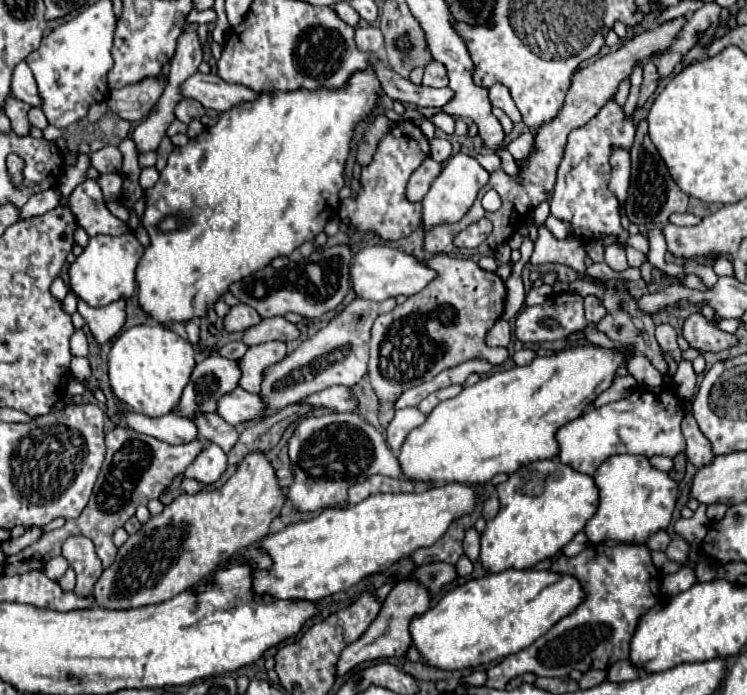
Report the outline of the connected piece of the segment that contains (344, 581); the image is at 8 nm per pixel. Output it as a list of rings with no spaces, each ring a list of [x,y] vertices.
[[[450,483],[446,487],[432,487],[420,493],[374,495],[358,505],[324,509],[318,517],[310,521],[286,525],[282,531],[272,533],[256,543],[258,549],[270,555],[272,567],[268,569],[252,567],[252,591],[256,595],[270,595],[272,599],[282,599],[282,601],[320,601],[338,591],[346,591],[360,579],[372,573],[386,571],[392,563],[414,553],[416,549],[434,545],[446,533],[448,525],[454,519],[474,509],[474,499],[478,491],[480,491],[478,485],[466,487],[460,483]]]

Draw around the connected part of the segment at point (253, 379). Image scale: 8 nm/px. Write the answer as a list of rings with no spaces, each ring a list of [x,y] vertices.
[[[268,341],[254,345],[246,351],[246,355],[238,361],[242,377],[240,377],[240,387],[246,389],[248,393],[260,393],[262,377],[264,371],[270,365],[276,365],[286,357],[286,345],[282,341]]]

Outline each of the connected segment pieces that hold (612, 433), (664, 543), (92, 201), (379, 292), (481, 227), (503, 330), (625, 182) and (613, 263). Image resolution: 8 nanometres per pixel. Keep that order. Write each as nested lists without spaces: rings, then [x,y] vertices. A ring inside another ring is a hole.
[[[646,385],[636,387],[630,397],[608,403],[600,409],[590,409],[578,419],[566,423],[558,433],[558,445],[560,455],[558,461],[570,465],[572,469],[592,475],[602,461],[606,461],[612,455],[664,455],[664,457],[676,457],[686,449],[686,439],[682,437],[680,423],[684,419],[684,403],[682,399],[670,389],[652,389]]]
[[[656,531],[656,533],[652,533],[650,537],[648,537],[648,541],[646,541],[646,545],[648,545],[648,549],[658,549],[658,551],[664,551],[666,547],[668,547],[668,543],[670,543],[670,537],[668,537],[668,533],[666,531]]]
[[[86,179],[70,195],[70,209],[78,221],[80,227],[86,229],[88,235],[122,235],[128,229],[128,225],[120,219],[116,219],[104,205],[102,191],[96,179]]]
[[[374,245],[374,247],[364,247],[360,253],[354,255],[352,265],[350,265],[350,277],[352,277],[352,287],[362,299],[372,299],[372,301],[384,301],[388,297],[412,297],[414,293],[420,293],[438,273],[424,265],[422,259],[404,253],[400,249],[388,247],[388,245]]]
[[[482,219],[482,221],[478,221],[478,223],[472,223],[470,227],[466,227],[464,231],[460,231],[458,235],[456,235],[456,239],[454,239],[454,245],[456,247],[468,247],[468,249],[474,249],[474,247],[478,247],[486,237],[488,237],[488,233],[492,233],[492,225],[490,225],[490,221],[488,219]]]
[[[498,319],[496,325],[488,331],[486,343],[492,347],[508,347],[510,343],[510,325],[504,319]]]
[[[614,149],[614,153],[610,155],[610,165],[612,165],[610,189],[616,193],[618,201],[624,203],[630,185],[630,153],[626,149]]]
[[[608,245],[606,247],[606,263],[614,271],[626,271],[628,269],[628,261],[626,261],[624,247],[620,247],[620,245]]]

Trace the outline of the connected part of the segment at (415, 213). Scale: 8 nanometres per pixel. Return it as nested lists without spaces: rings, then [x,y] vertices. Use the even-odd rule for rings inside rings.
[[[414,121],[394,123],[390,131],[380,139],[372,163],[362,167],[360,193],[340,203],[340,219],[344,221],[348,217],[354,231],[374,231],[384,241],[400,241],[408,237],[420,225],[422,205],[406,201],[406,181],[428,155],[430,143],[420,127],[414,125]]]

